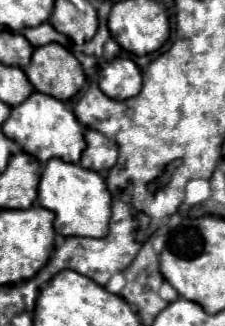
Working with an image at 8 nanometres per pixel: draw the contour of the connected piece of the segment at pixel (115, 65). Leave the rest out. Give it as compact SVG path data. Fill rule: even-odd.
M114 59L100 71L98 85L102 93L110 99L124 101L140 93L142 89L142 71L130 59Z

